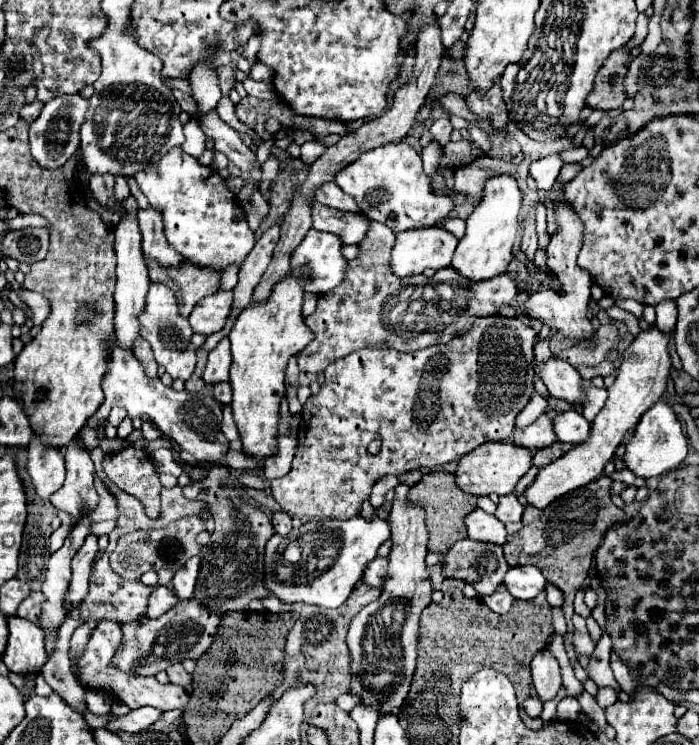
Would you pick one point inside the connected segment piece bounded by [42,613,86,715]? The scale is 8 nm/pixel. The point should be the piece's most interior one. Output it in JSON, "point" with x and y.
{"point":[57,673]}

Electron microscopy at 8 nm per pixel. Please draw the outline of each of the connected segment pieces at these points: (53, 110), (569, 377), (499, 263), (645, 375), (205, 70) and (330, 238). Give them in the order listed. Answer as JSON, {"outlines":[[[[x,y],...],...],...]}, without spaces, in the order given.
{"outlines":[[[[60,95],[46,103],[40,117],[30,125],[30,153],[34,161],[44,169],[62,167],[80,145],[80,125],[88,109],[88,99],[76,95]]],[[[534,359],[534,373],[544,381],[548,393],[552,397],[564,399],[568,403],[580,401],[582,403],[582,389],[578,383],[582,383],[582,377],[578,375],[578,371],[562,359],[548,359],[548,361],[536,361]]],[[[498,175],[488,179],[484,187],[484,197],[476,205],[474,213],[466,221],[466,235],[458,241],[454,251],[452,269],[458,271],[468,281],[486,281],[500,273],[506,273],[512,261],[512,247],[518,229],[518,211],[522,207],[522,193],[516,179],[510,175]]],[[[656,327],[650,331],[642,331],[630,349],[624,353],[622,367],[618,369],[618,377],[614,385],[608,387],[608,399],[604,409],[594,417],[592,421],[592,433],[588,441],[576,445],[572,451],[568,451],[564,457],[556,459],[552,465],[546,465],[536,475],[534,483],[524,491],[526,505],[534,505],[536,509],[546,509],[552,501],[562,497],[564,493],[570,493],[572,489],[584,487],[596,479],[602,477],[604,465],[612,459],[616,447],[624,439],[628,429],[634,429],[634,425],[640,421],[640,417],[662,399],[666,391],[666,381],[670,375],[670,355],[668,355],[668,335],[660,333]]],[[[202,61],[196,65],[190,73],[190,83],[194,89],[194,99],[198,103],[198,109],[202,113],[208,113],[210,109],[216,109],[216,103],[220,99],[220,85],[216,71],[210,67],[210,61]]],[[[310,229],[306,233],[302,243],[296,247],[296,251],[290,257],[292,271],[294,271],[294,275],[300,277],[302,289],[322,295],[328,289],[334,289],[336,285],[340,285],[340,281],[342,281],[342,277],[346,273],[346,259],[342,257],[340,247],[342,247],[340,239],[336,235],[332,235],[332,233],[316,231],[316,229]]]]}

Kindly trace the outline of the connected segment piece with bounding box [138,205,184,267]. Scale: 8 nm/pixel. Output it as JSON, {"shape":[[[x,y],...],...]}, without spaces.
{"shape":[[[152,205],[146,209],[138,207],[138,225],[146,257],[156,259],[162,267],[176,267],[180,261],[184,261],[184,257],[180,257],[180,253],[176,253],[164,237],[164,221],[160,217],[160,209],[152,209]]]}

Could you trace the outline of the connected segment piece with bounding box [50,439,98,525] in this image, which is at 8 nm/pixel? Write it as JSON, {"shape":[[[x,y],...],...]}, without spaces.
{"shape":[[[74,439],[66,447],[66,481],[50,497],[56,509],[62,509],[72,517],[72,525],[80,517],[90,515],[98,505],[98,493],[94,489],[94,463],[90,453]]]}

